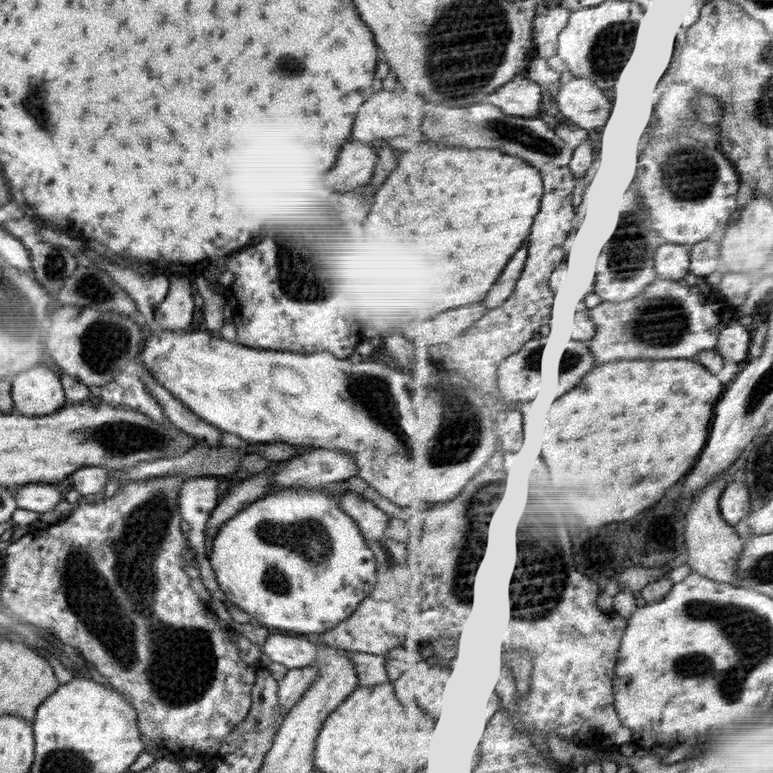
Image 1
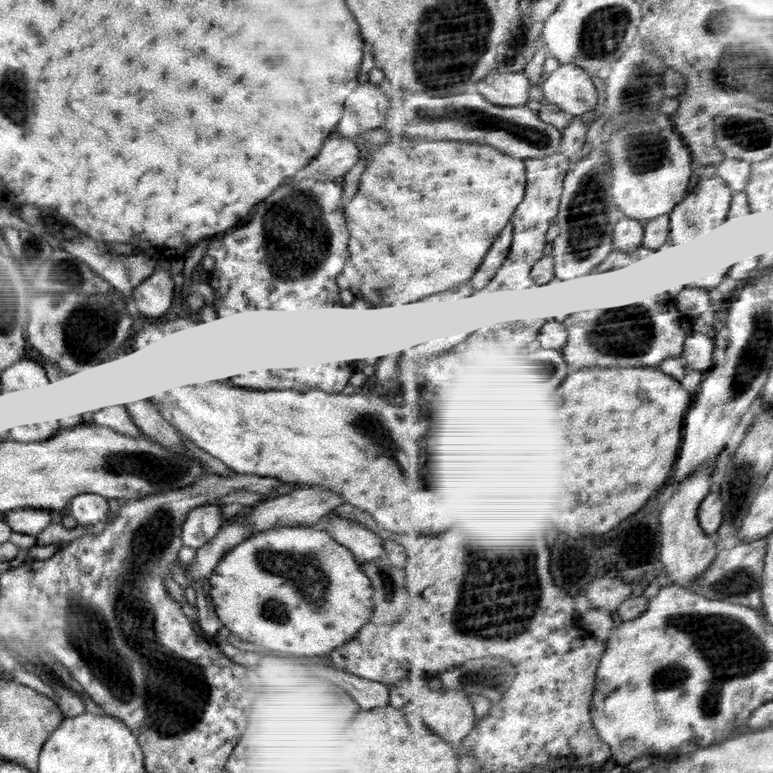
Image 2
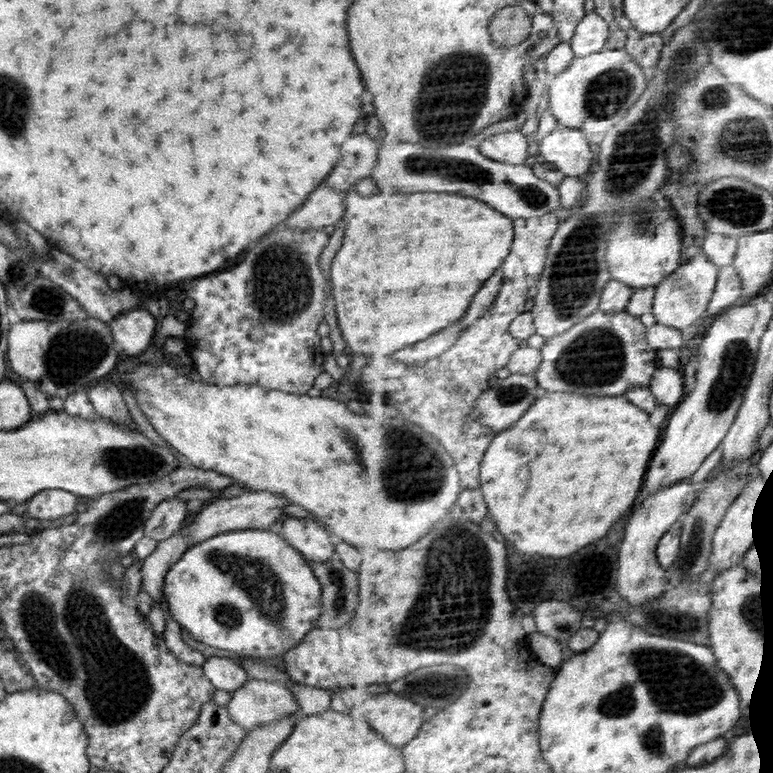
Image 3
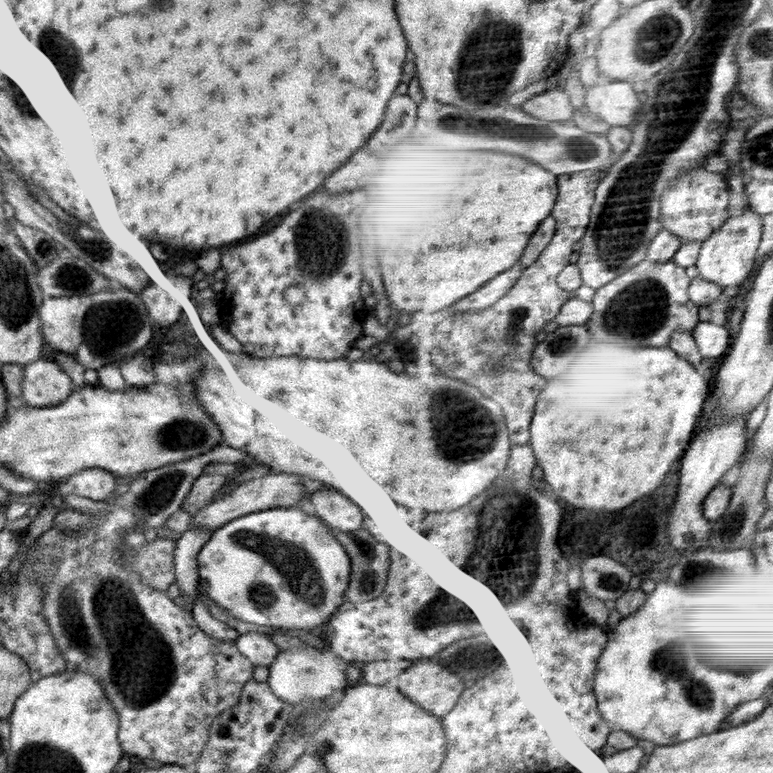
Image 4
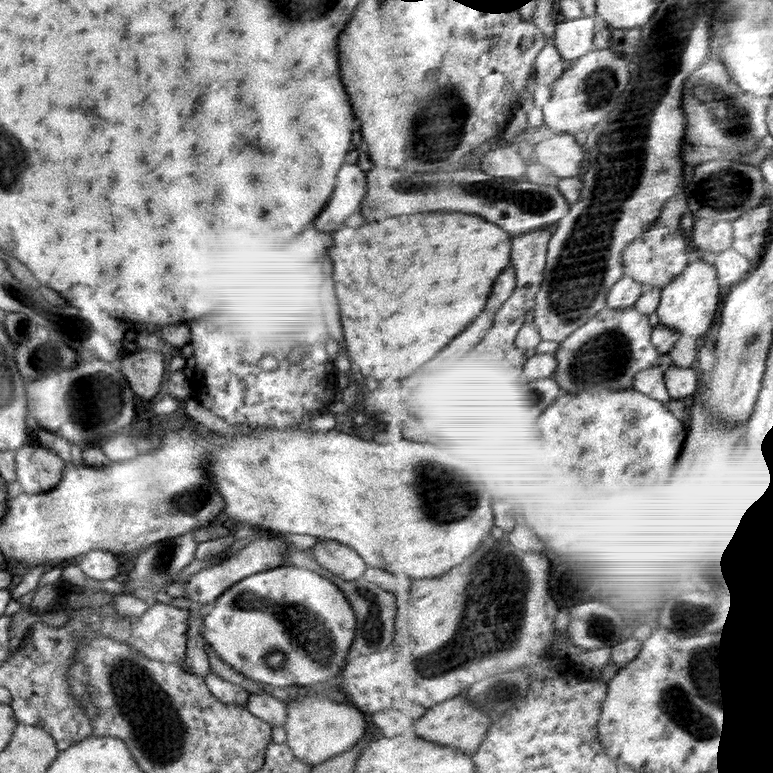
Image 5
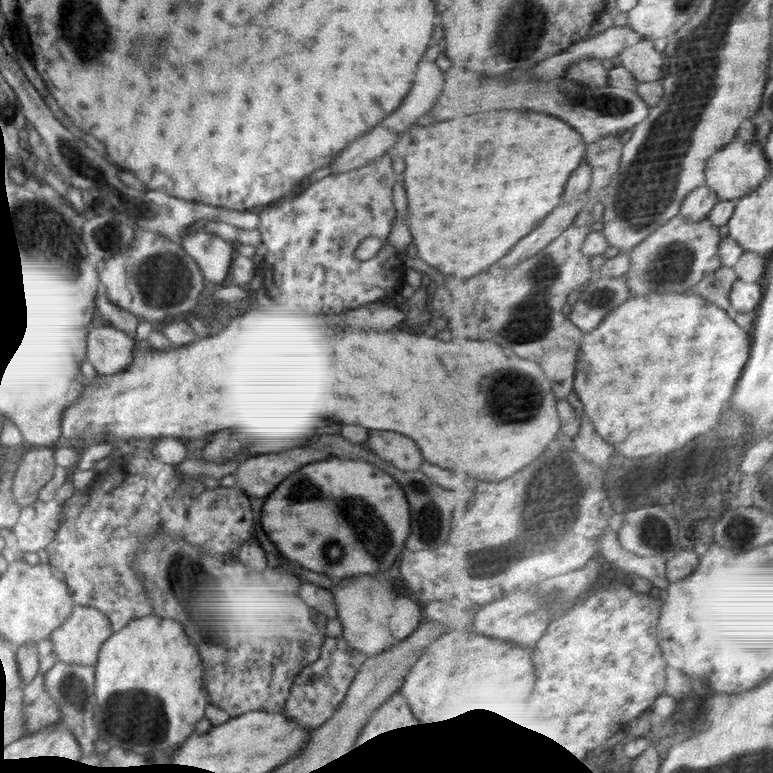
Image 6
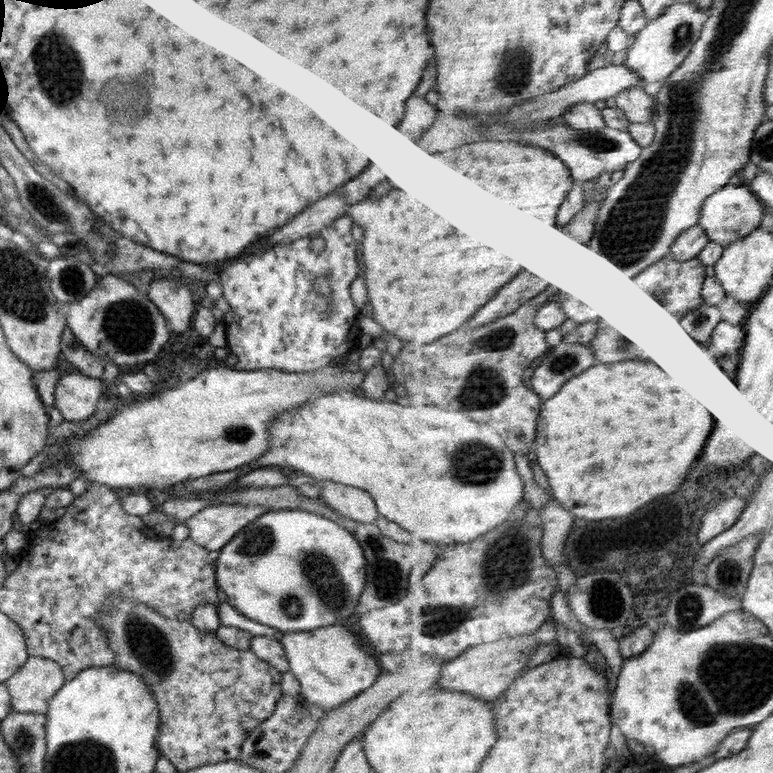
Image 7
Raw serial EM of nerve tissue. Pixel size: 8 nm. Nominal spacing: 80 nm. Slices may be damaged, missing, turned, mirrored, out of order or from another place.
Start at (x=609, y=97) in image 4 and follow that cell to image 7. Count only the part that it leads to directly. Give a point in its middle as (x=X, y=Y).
(x=639, y=107)

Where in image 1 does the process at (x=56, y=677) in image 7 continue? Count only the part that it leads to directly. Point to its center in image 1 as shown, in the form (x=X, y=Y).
(x=17, y=680)

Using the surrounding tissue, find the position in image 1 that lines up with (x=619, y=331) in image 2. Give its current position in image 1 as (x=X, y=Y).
(x=656, y=321)

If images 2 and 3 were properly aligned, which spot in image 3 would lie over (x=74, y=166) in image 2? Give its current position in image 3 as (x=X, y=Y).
(x=64, y=190)

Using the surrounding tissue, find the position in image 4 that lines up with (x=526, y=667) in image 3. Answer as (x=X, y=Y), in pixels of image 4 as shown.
(x=577, y=624)

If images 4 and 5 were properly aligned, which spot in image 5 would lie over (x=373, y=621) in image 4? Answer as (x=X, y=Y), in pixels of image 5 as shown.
(x=384, y=672)

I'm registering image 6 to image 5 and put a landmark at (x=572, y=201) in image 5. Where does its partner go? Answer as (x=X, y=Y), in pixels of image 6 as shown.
(x=648, y=107)

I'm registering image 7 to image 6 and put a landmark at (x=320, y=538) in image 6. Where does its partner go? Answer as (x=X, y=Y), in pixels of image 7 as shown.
(x=275, y=592)

